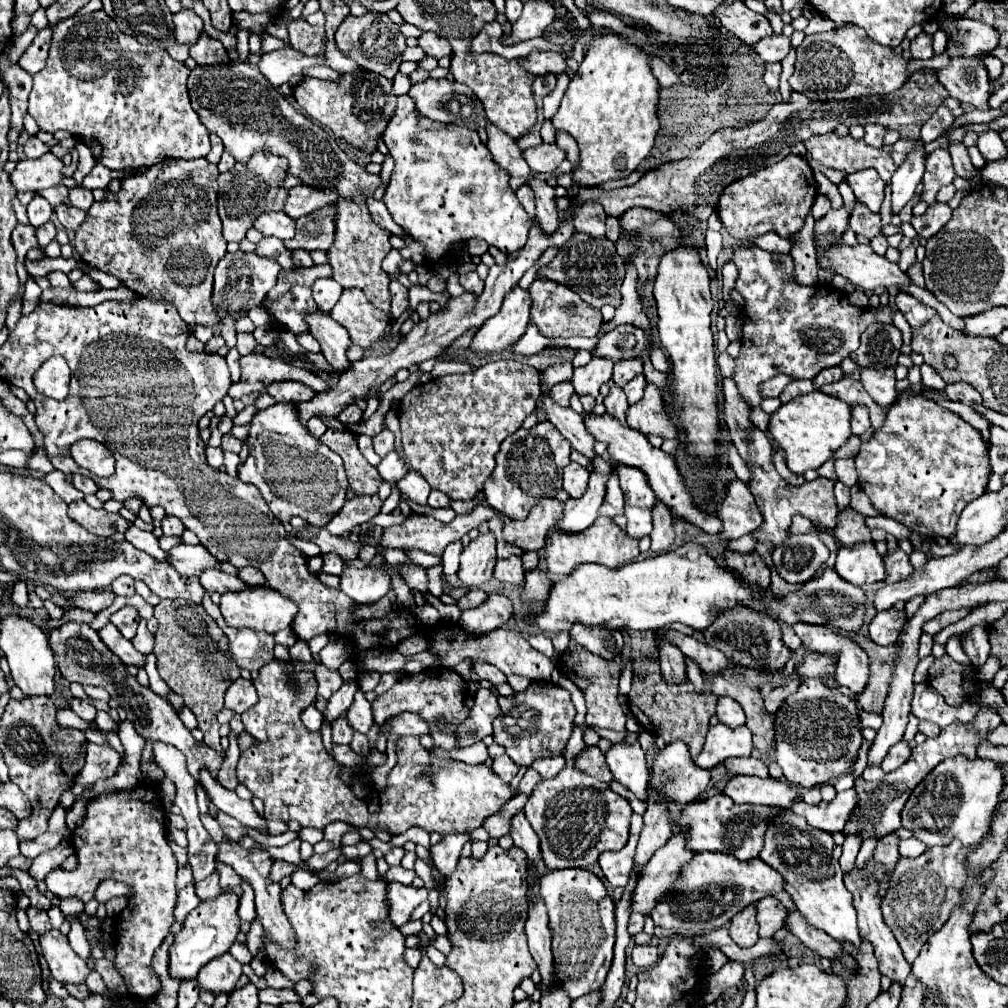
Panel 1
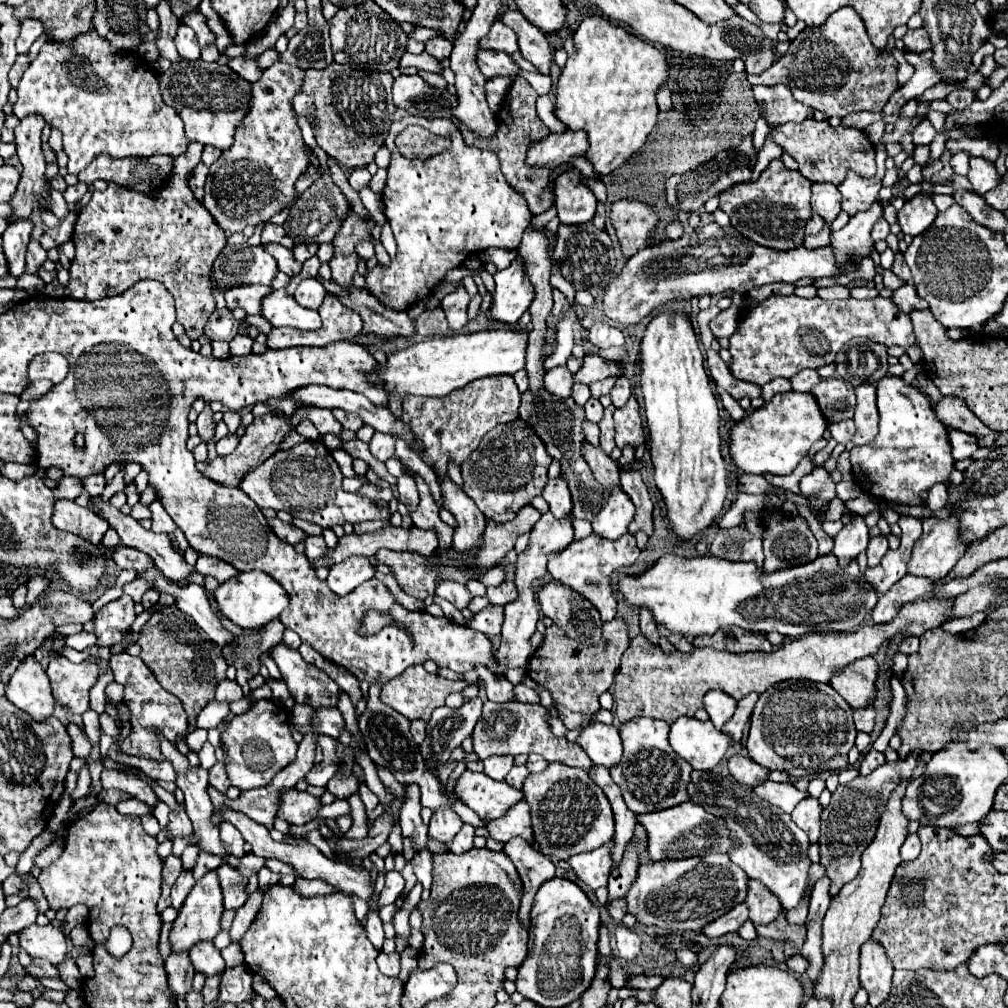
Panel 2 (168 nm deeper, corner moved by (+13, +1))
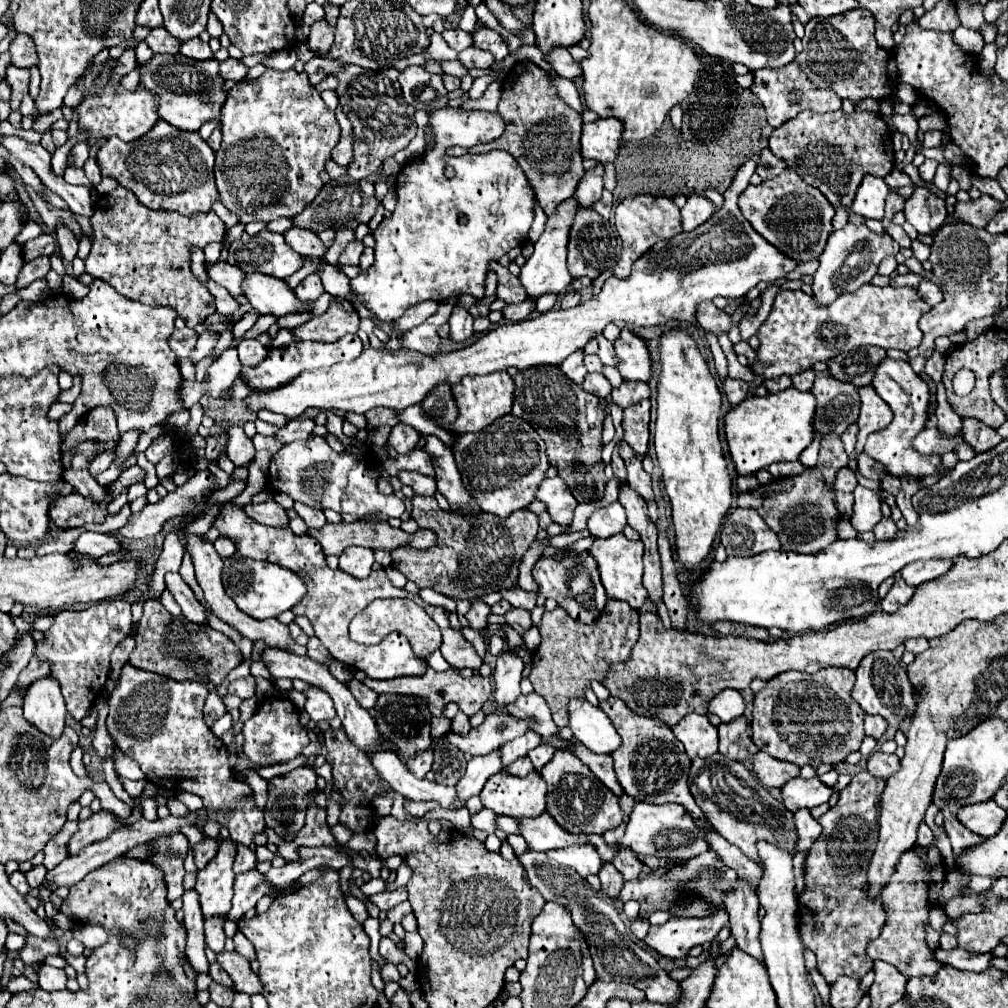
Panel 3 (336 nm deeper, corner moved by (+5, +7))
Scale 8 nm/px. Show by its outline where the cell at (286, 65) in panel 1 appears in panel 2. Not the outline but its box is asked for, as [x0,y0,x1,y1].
[229,57,263,83]

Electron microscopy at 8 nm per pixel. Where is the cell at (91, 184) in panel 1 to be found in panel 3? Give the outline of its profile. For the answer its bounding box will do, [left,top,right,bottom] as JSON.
[97,119,219,217]

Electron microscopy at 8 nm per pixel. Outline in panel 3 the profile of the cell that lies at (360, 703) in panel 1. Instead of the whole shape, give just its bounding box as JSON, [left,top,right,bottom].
[292,679,335,721]

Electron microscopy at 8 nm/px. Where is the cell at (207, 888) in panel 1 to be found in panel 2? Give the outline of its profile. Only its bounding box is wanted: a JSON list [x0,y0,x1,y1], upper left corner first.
[193,851,221,879]

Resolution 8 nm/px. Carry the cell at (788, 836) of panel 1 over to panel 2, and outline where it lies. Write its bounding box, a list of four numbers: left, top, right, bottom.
[689,763,811,911]

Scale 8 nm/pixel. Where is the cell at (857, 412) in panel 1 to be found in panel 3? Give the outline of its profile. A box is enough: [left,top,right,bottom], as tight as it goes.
[841,425,857,453]

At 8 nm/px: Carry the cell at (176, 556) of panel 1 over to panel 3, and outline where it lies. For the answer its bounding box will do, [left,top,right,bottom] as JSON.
[73,533,121,557]

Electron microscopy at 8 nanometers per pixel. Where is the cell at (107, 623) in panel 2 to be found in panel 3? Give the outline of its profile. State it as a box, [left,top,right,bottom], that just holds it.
[35,599,131,721]

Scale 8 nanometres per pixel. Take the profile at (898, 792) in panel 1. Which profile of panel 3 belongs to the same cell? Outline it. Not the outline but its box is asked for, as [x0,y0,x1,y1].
[799,771,885,985]

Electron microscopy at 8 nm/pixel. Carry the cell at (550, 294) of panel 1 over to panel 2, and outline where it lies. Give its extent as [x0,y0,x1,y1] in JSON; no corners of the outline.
[551,289,571,315]

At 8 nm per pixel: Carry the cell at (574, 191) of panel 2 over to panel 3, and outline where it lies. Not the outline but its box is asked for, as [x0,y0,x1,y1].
[575,163,603,207]

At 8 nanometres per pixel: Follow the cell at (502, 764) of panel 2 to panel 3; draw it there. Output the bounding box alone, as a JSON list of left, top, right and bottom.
[501,731,541,767]

